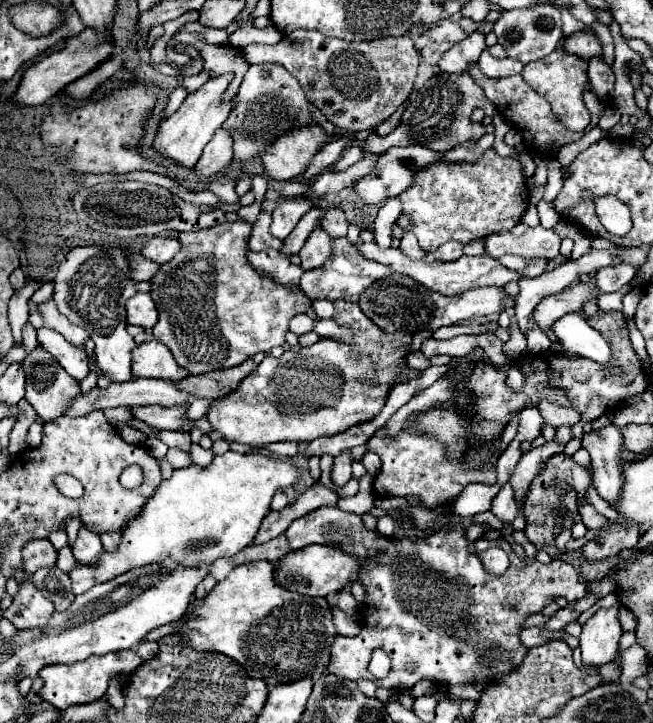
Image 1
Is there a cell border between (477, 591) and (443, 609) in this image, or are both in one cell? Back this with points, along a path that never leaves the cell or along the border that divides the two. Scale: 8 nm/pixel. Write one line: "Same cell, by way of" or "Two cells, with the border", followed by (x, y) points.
Same cell, by way of (460, 596)

